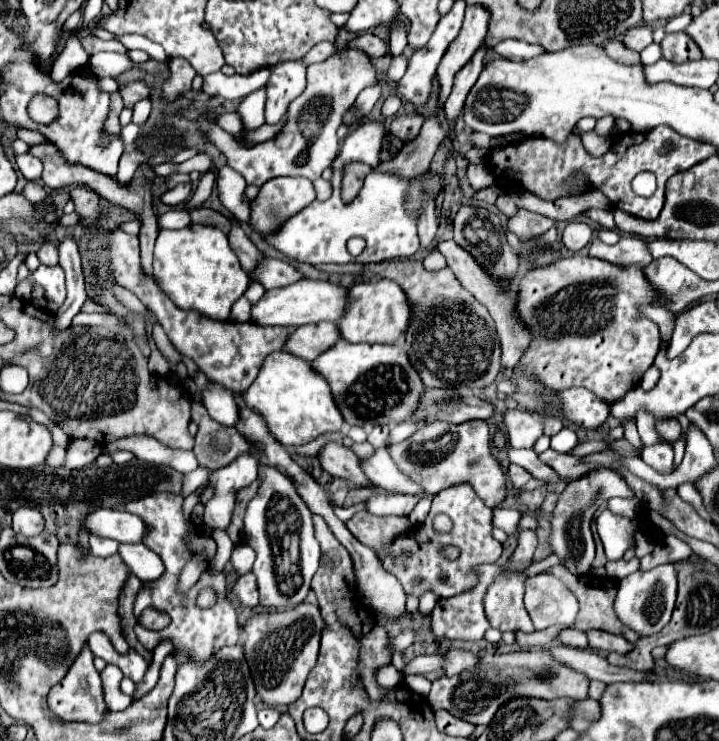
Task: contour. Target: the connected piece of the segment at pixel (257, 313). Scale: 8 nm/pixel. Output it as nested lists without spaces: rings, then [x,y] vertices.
[[[298,280],[286,288],[268,290],[264,298],[252,306],[252,320],[266,326],[304,326],[318,322],[338,322],[348,312],[348,288],[324,280]]]

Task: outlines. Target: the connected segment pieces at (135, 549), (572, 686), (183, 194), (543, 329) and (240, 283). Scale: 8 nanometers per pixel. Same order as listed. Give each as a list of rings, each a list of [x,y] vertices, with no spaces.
[[[120,544],[120,556],[128,564],[130,572],[140,580],[158,580],[164,574],[164,564],[156,552],[150,552],[144,544]]]
[[[530,650],[530,652],[512,652],[512,654],[494,654],[484,656],[482,664],[474,670],[466,670],[458,676],[442,676],[432,682],[428,702],[434,710],[448,710],[450,714],[470,722],[470,724],[488,724],[494,712],[510,700],[510,696],[538,696],[546,700],[554,698],[586,698],[586,676],[550,660],[548,650]]]
[[[176,184],[174,188],[162,194],[162,204],[168,204],[168,206],[182,204],[186,202],[186,198],[190,198],[190,194],[192,194],[192,184]]]
[[[592,256],[560,258],[550,266],[522,274],[520,296],[518,312],[522,312],[522,320],[530,324],[534,344],[530,344],[518,368],[526,368],[526,372],[546,388],[560,392],[582,386],[600,400],[616,404],[640,384],[642,374],[652,366],[660,348],[660,332],[654,322],[636,310],[636,304],[650,304],[650,300],[646,300],[646,282],[642,280],[640,268],[614,268],[614,264],[602,264],[602,260],[594,260]]]
[[[190,224],[182,230],[160,230],[154,248],[154,276],[178,308],[198,310],[214,320],[228,320],[232,304],[250,284],[226,234],[204,224]]]

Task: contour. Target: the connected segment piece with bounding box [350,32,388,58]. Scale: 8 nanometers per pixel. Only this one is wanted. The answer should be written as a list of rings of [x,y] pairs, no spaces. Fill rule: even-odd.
[[[370,32],[358,36],[358,38],[352,40],[350,44],[362,48],[362,50],[364,50],[368,56],[372,56],[372,58],[382,58],[382,56],[386,56],[386,50],[388,50],[388,44],[386,44],[382,38],[378,38],[376,34],[370,34]]]

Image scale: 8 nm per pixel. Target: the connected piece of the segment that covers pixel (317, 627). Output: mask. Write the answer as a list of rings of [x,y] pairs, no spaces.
[[[300,604],[298,608],[274,612],[274,614],[256,614],[246,626],[246,660],[256,684],[256,692],[268,706],[288,706],[300,698],[304,682],[310,670],[316,666],[322,618],[320,610],[314,604]]]

